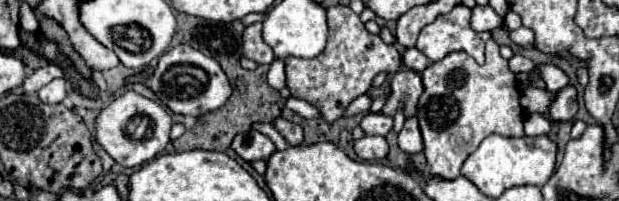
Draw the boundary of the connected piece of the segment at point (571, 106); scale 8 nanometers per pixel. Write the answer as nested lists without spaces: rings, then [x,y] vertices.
[[[566,85],[566,87],[554,97],[548,115],[550,115],[554,121],[562,123],[562,121],[570,121],[570,119],[576,115],[576,111],[578,111],[576,89],[570,87],[570,85]]]

